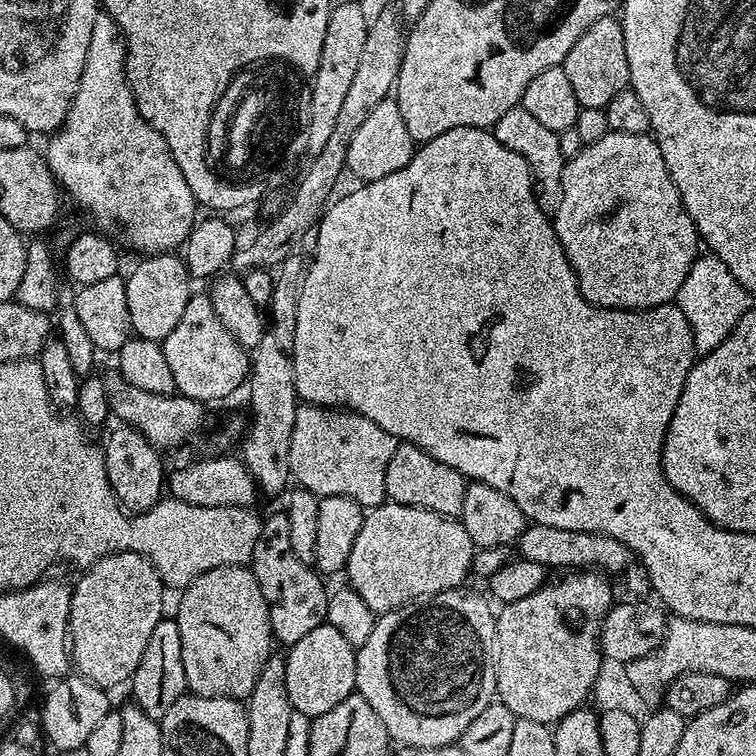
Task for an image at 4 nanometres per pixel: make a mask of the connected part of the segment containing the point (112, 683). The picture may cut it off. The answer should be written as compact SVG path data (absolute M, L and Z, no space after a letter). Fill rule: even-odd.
M133 552L110 554L79 573L80 581L75 581L70 598L70 618L68 619L68 643L70 664L73 669L91 684L99 688L113 690L119 684L127 685L146 654L146 642L154 634L154 626L165 615L164 592L166 585L156 573L156 567L145 556Z

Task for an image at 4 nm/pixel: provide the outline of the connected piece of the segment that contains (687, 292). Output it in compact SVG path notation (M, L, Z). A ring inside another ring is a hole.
M700 254L690 266L690 274L686 274L686 282L682 282L674 303L686 314L686 322L690 322L694 346L700 344L700 316L704 316L704 348L714 350L726 342L734 326L753 307L752 300L753 293L747 292L742 282L730 274L730 266L722 258Z

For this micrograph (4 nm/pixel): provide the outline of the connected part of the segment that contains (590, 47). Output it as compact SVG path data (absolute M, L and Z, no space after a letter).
M607 16L598 18L594 26L590 26L570 46L570 54L566 54L563 65L566 78L570 78L570 87L574 89L574 98L578 98L581 108L603 108L622 89L629 87L630 66L626 62L626 38L624 25L619 19Z

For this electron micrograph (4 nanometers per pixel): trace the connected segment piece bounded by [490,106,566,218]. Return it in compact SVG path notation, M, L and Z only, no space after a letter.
M522 106L506 110L506 114L498 118L498 122L492 125L490 131L494 138L498 138L498 142L502 142L502 146L506 146L506 150L514 150L518 158L526 158L532 171L532 182L538 206L548 217L555 217L558 206L562 206L564 197L562 170L566 161L560 145L560 133L542 126L542 122L537 122Z

